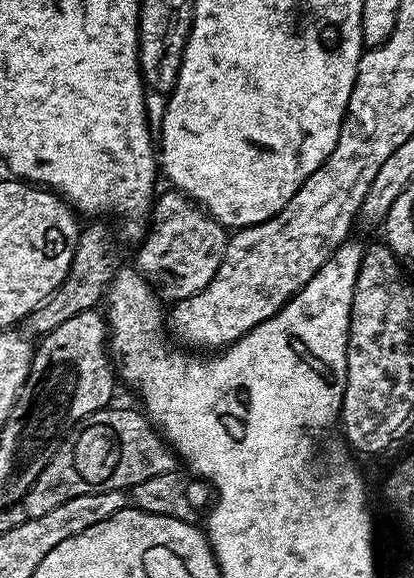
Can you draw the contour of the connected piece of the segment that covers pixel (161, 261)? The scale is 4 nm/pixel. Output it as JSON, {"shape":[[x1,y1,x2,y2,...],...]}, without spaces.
{"shape":[[178,191,170,192,160,192,155,198,149,214,151,230,139,249,137,269,157,286,168,302,174,303,197,295,197,291,204,289,209,279,217,275,217,267,221,267,221,259,225,259,229,233,191,198]]}

